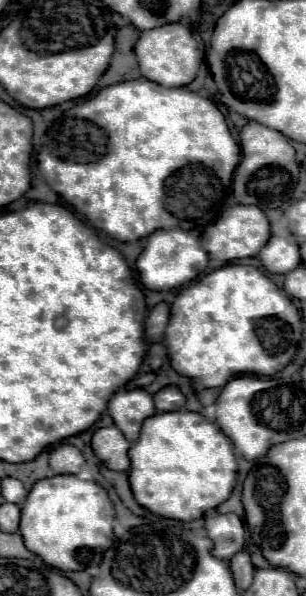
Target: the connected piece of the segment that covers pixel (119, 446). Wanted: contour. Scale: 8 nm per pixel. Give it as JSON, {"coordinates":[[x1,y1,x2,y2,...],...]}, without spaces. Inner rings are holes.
{"coordinates":[[116,425,96,429,92,435,92,449,96,457,112,471,126,471,128,469,128,449,130,443,120,435]]}

